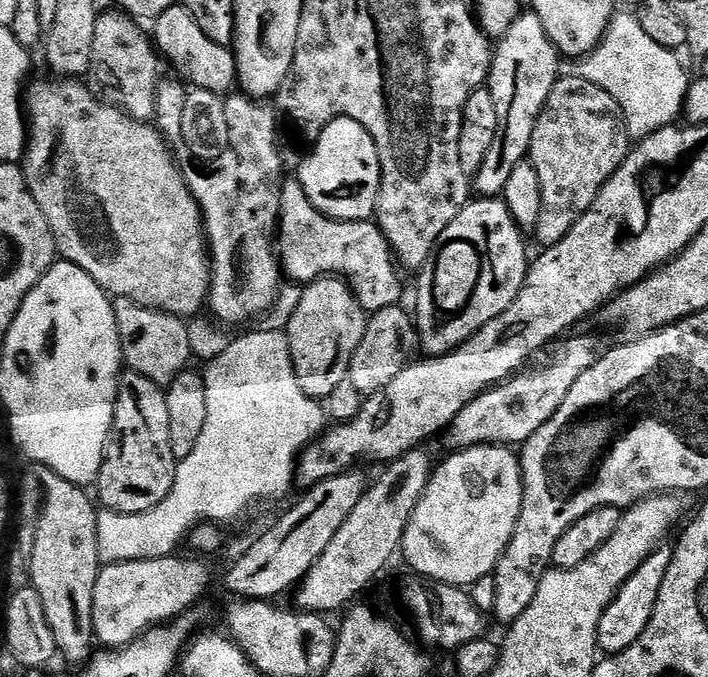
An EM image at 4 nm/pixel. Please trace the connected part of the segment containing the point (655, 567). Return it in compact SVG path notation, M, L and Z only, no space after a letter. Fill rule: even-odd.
M661 546L655 548L642 562L634 574L618 590L618 594L606 606L602 614L602 622L598 622L597 649L604 654L615 654L626 650L646 630L650 618L654 614L654 606L658 602L658 590L662 590L662 578L666 578L666 570L670 570L672 548Z

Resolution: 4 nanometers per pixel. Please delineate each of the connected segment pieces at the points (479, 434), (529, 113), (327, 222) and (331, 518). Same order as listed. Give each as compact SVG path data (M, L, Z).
M571 336L560 342L565 344L555 345L556 353L541 368L521 370L469 402L446 429L449 449L472 448L478 444L522 446L535 432L542 430L542 426L554 418L558 406L566 402L566 394L570 394L574 382L582 378L586 369L594 366L602 352L594 337Z
M532 10L523 11L495 47L488 89L496 106L496 136L474 177L474 188L481 197L494 198L503 193L514 166L523 163L532 144L534 126L542 107L536 95L552 92L560 78L560 53L553 46L541 19Z
M288 178L283 181L280 189L280 217L278 219L278 259L283 275L292 280L311 282L327 274L339 274L352 289L352 293L365 310L365 313L375 314L384 308L395 308L400 301L401 269L398 261L388 245L387 238L380 233L375 223L367 220L332 220L323 216L300 185L299 179Z
M356 470L341 472L330 479L313 485L300 502L291 508L290 512L282 515L260 538L256 539L248 550L237 560L226 578L226 584L230 591L243 599L272 600L286 591L292 584L297 585L308 573L315 561L324 552L334 534L344 524L354 506L358 504L366 490L361 476Z

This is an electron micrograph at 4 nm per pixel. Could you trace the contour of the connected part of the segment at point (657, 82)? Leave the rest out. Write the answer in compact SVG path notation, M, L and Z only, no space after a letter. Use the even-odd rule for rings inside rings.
M623 11L613 15L604 37L577 63L580 65L574 68L574 72L606 90L622 110L629 137L643 138L669 127L675 121L672 119L681 115L688 96L690 75L673 49L658 46L658 42L642 30L639 15Z

